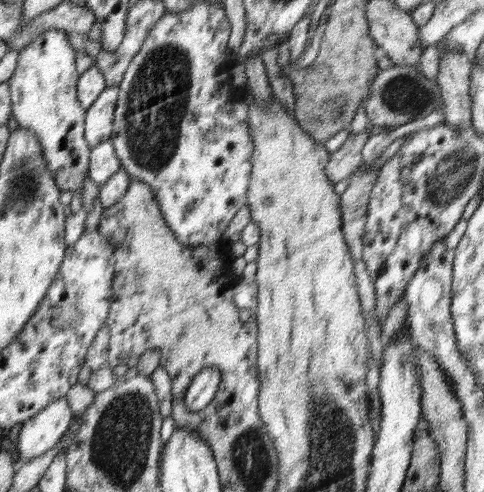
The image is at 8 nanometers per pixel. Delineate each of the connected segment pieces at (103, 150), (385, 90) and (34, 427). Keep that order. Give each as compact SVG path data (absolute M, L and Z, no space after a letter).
M110 139L92 148L92 156L89 158L89 177L92 182L101 186L120 168L120 160L116 157Z
M396 66L379 70L373 78L372 92L366 100L366 117L369 125L378 125L388 130L407 122L423 119L434 111L442 109L442 92L438 82L426 79L419 66Z
M62 397L23 423L16 444L18 458L14 472L18 472L31 458L48 453L67 432L70 418L74 417L72 414L67 397Z

